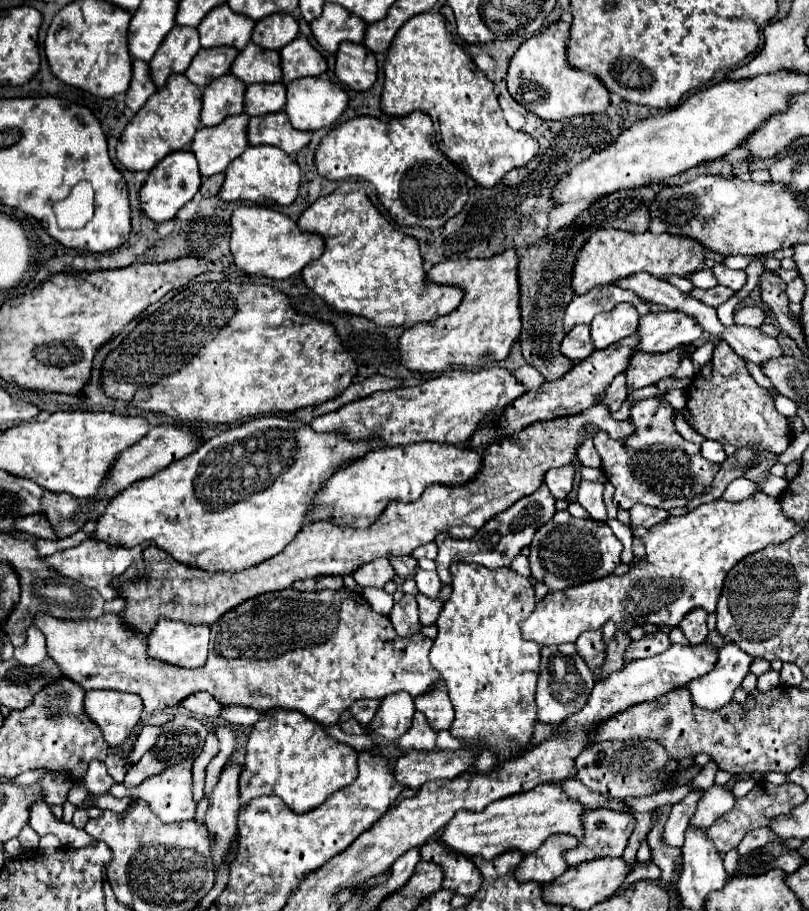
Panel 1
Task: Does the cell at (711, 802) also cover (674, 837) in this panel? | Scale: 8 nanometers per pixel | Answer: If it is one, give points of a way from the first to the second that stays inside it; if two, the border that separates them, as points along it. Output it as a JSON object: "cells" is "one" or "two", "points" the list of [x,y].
{"cells":"two","points":[[690,827],[690,821],[692,820],[692,817],[695,815],[698,806],[698,801],[704,796],[704,791]]}

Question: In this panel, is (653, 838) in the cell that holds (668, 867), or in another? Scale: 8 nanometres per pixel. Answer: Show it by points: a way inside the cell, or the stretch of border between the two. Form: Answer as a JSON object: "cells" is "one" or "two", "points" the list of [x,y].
{"cells":"one","points":[[666,864]]}

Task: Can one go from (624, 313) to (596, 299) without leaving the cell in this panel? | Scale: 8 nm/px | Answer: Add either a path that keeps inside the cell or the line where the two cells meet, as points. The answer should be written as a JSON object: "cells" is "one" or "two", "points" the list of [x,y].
{"cells":"two","points":[[590,324],[596,315],[608,312],[617,304],[622,303],[632,304],[640,316]]}

